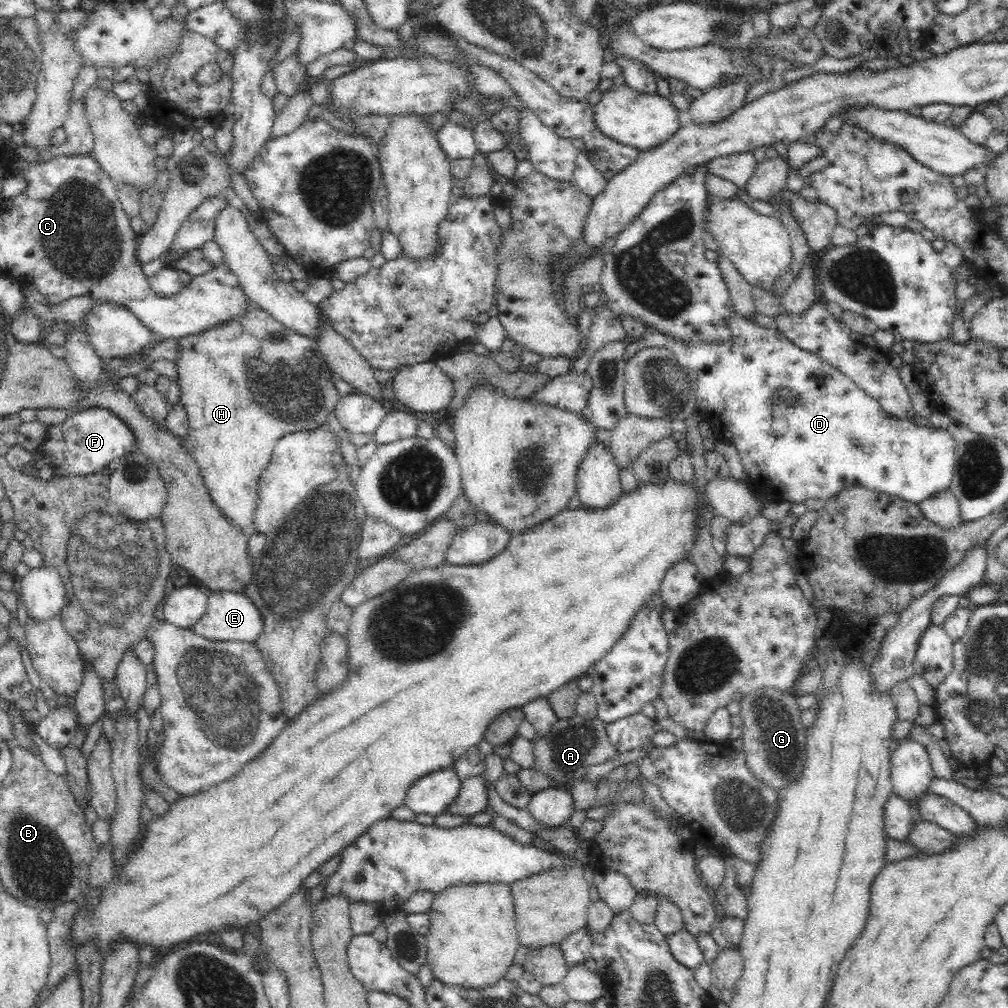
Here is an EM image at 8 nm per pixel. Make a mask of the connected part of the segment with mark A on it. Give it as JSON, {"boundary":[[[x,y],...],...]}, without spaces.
{"boundary":[[[574,716],[558,719],[550,732],[541,738],[538,734],[532,738],[532,764],[531,768],[541,772],[550,779],[550,786],[571,790],[576,781],[588,779],[588,770],[597,764],[608,760],[616,760],[619,752],[612,746],[605,729],[606,723],[597,716],[591,719]]]}

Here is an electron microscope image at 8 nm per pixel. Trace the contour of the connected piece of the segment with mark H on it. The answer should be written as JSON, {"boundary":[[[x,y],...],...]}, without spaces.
{"boundary":[[[252,304],[243,317],[236,317],[202,334],[180,338],[178,345],[180,354],[175,364],[182,391],[180,404],[186,409],[189,422],[183,445],[197,462],[216,509],[249,538],[258,533],[253,521],[259,499],[258,482],[270,464],[275,444],[285,434],[326,425],[338,405],[340,397],[332,370],[312,338],[290,330]]]}

